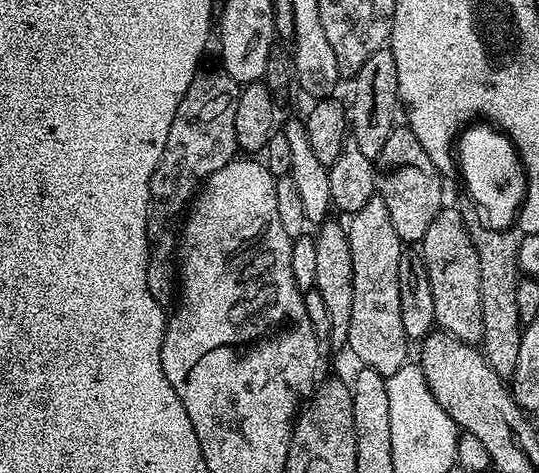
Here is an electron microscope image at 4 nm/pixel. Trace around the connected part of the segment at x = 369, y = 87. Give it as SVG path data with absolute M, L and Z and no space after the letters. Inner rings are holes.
M384 47L373 51L373 55L369 55L369 59L365 59L358 73L354 74L353 81L355 81L355 94L351 97L351 105L349 101L349 133L353 138L354 148L359 149L361 155L374 159L381 155L381 147L385 147L389 135L397 128L395 109L397 113L400 108L397 91L397 62L393 60L390 48Z

